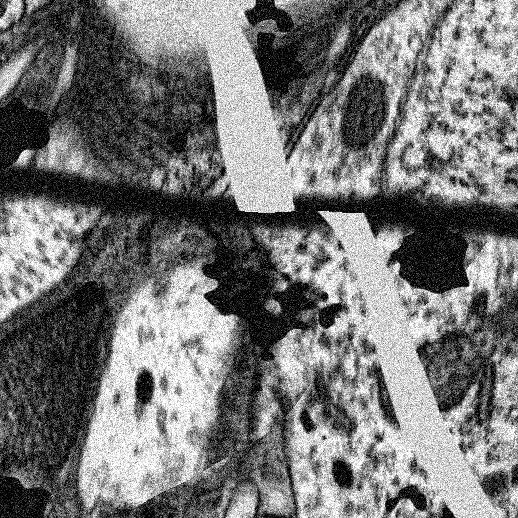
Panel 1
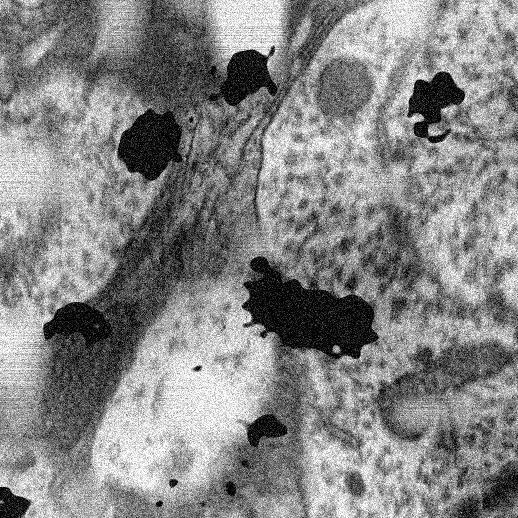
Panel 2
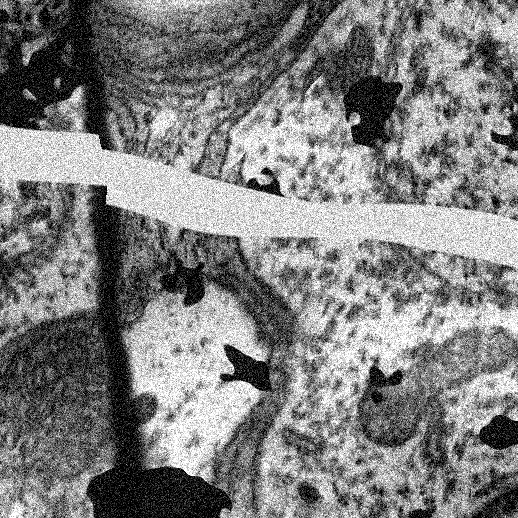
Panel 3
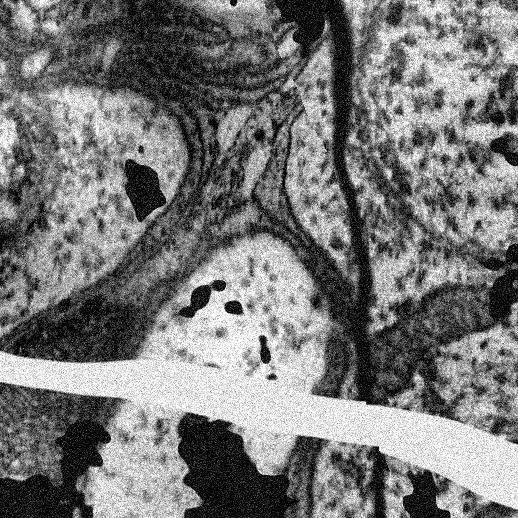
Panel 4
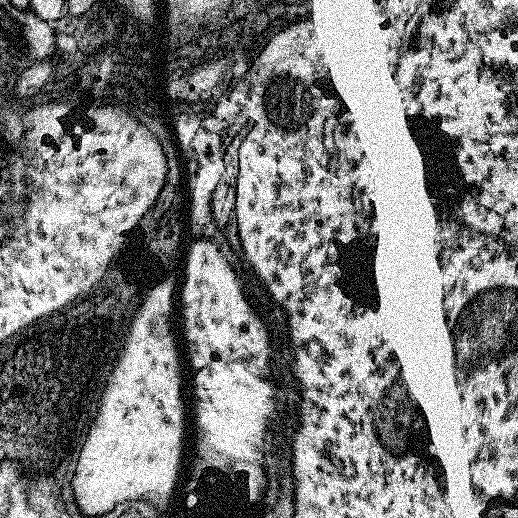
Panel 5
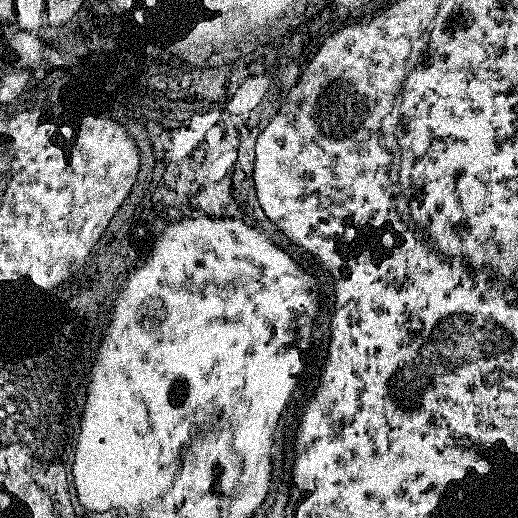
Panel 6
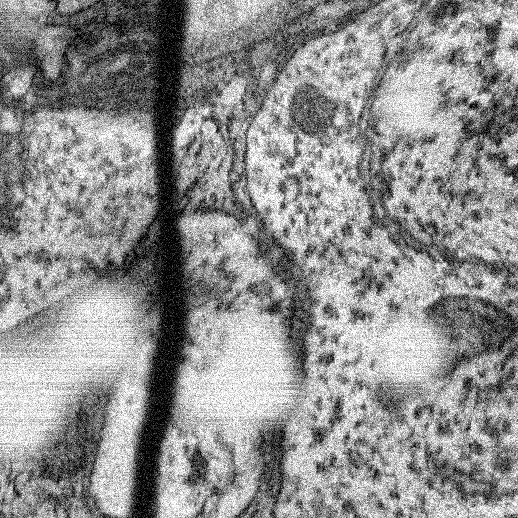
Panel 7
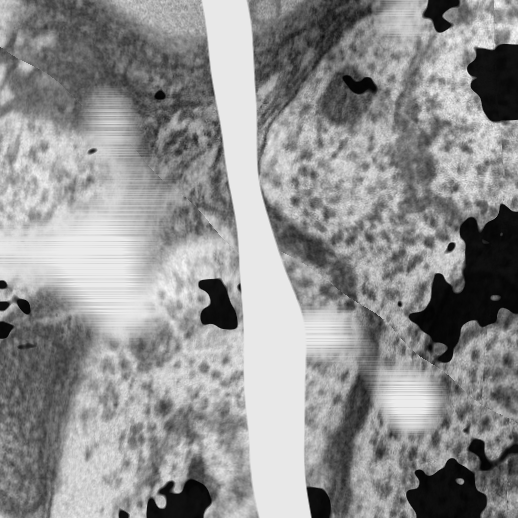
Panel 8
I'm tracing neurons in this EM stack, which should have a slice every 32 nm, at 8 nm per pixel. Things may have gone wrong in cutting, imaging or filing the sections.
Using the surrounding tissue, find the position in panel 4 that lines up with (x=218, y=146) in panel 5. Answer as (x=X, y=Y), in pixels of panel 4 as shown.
(x=271, y=127)

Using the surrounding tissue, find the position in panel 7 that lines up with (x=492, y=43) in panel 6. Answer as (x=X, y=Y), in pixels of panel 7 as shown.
(x=485, y=25)

